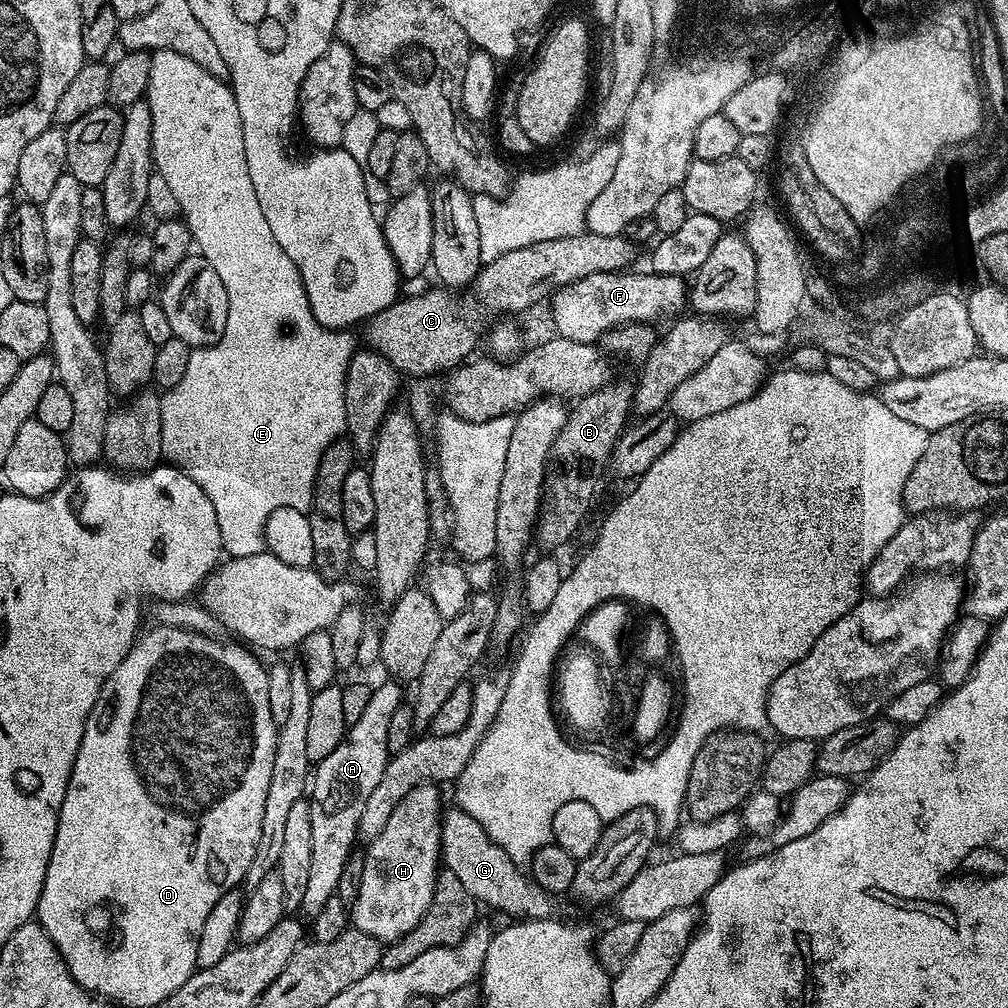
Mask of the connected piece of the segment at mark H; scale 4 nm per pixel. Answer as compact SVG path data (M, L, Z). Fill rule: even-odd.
M425 782L410 790L394 814L382 826L382 834L370 841L364 857L362 886L358 898L350 905L350 920L358 930L381 942L391 942L410 934L426 914L434 898L436 874L441 871L440 792L435 783Z

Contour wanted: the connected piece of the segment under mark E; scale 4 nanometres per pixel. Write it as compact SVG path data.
M155 50L150 62L150 82L146 99L150 106L152 119L152 162L155 171L166 178L174 198L178 198L178 206L182 219L192 231L192 238L199 255L204 257L210 266L222 278L222 286L226 286L228 299L228 317L226 330L222 338L213 348L193 348L190 354L190 363L186 365L186 375L178 386L167 389L163 393L160 405L162 406L162 446L163 459L167 463L180 468L210 498L210 506L214 506L214 518L218 518L220 531L220 547L229 557L250 558L254 554L265 551L264 523L279 508L293 508L307 513L312 506L312 491L316 485L316 475L322 454L335 440L341 439L346 428L346 370L354 351L352 332L348 330L329 330L316 321L310 310L310 302L306 298L304 283L300 277L298 266L286 258L286 250L278 246L270 225L266 222L266 214L262 214L262 206L258 206L258 194L254 194L254 182L250 182L250 166L246 166L246 146L242 142L242 118L238 114L238 102L231 87L221 77L210 74L198 66L198 62L190 62L186 54L178 54L174 50Z

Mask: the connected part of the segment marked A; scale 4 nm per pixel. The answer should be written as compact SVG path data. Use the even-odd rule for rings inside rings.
M399 683L375 685L366 711L344 734L344 740L330 754L315 765L310 780L310 800L312 806L313 847L310 857L310 879L306 881L306 894L302 894L300 907L303 915L315 917L331 896L335 896L338 878L346 866L348 856L357 847L358 829L366 798L378 786L390 759L390 749L386 742L386 729L390 727L390 717L405 699Z

